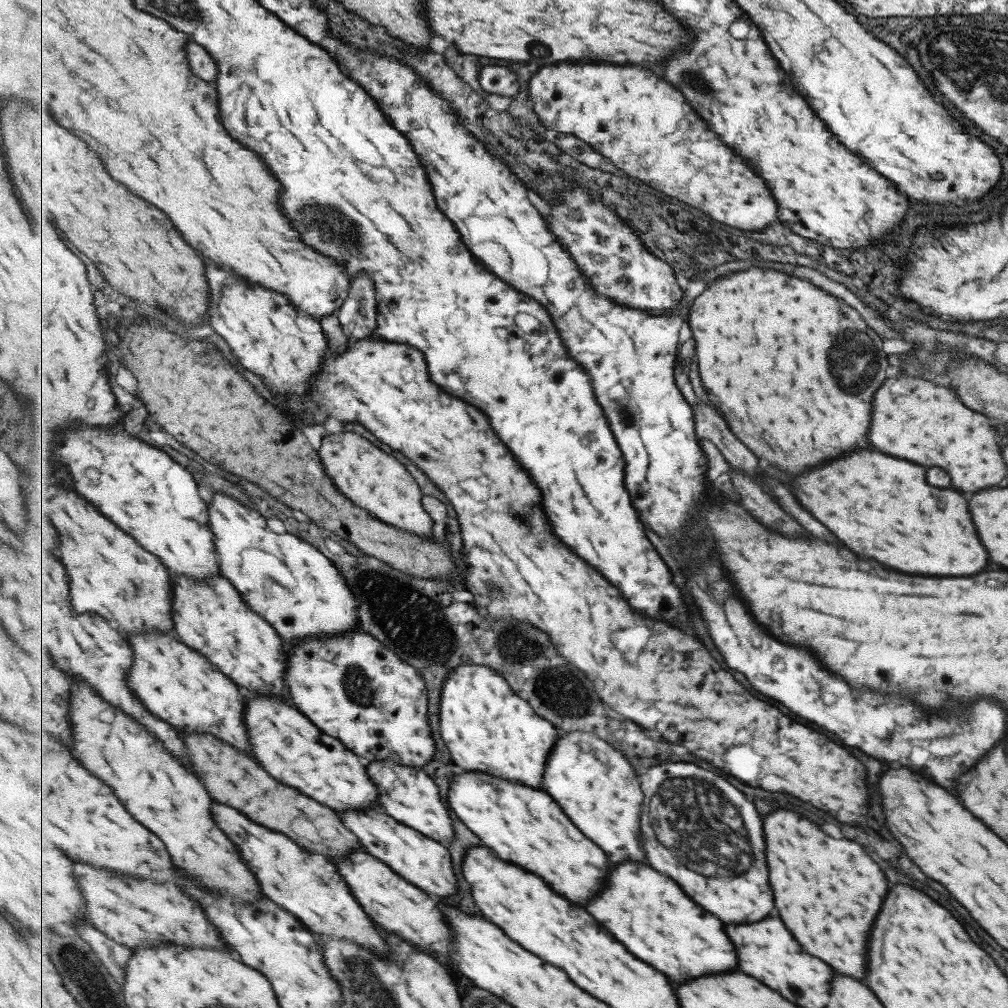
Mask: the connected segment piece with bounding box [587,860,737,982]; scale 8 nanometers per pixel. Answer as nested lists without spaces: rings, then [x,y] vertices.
[[[643,862],[613,864],[605,890],[589,902],[587,910],[603,922],[629,952],[635,952],[639,960],[647,960],[675,982],[737,968],[735,946],[723,930],[723,920],[693,902],[675,880]]]

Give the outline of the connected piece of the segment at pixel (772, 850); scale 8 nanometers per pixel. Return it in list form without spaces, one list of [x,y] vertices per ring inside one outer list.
[[[775,810],[773,814],[769,814],[765,818],[765,832],[771,886],[775,888],[775,906],[781,910],[779,914],[783,916],[783,920],[787,920],[787,928],[795,932],[795,938],[799,940],[799,944],[803,944],[803,948],[807,948],[807,952],[811,952],[811,956],[827,960],[827,964],[831,964],[831,968],[835,968],[837,972],[863,978],[867,932],[887,888],[879,866],[869,856],[865,856],[861,846],[857,846],[855,842],[827,836],[815,822],[801,818],[793,810]]]

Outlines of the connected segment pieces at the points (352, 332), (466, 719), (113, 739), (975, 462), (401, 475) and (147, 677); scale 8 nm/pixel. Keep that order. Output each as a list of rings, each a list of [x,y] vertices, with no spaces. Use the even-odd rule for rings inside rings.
[[[367,272],[355,276],[350,294],[337,314],[348,338],[358,340],[379,334],[381,312],[375,282]]]
[[[463,664],[445,679],[441,693],[441,732],[454,761],[464,771],[483,771],[537,789],[545,789],[543,775],[547,772],[547,759],[563,733],[546,717],[536,713],[533,705],[515,693],[501,674],[479,664]]]
[[[70,676],[73,680],[71,687],[71,712],[69,712],[69,724],[71,724],[71,734],[73,734],[73,754],[75,758],[95,776],[99,776],[105,784],[111,784],[115,788],[115,794],[131,808],[131,814],[141,822],[147,824],[169,848],[173,860],[177,866],[187,868],[191,874],[195,874],[203,884],[209,888],[233,894],[243,900],[258,900],[267,898],[263,892],[259,880],[251,874],[249,866],[243,862],[237,846],[227,838],[223,829],[215,824],[215,816],[211,816],[211,796],[199,776],[191,774],[185,766],[175,760],[175,755],[169,754],[165,750],[165,744],[151,732],[145,730],[143,724],[139,724],[133,716],[125,714],[121,708],[115,708],[105,702],[85,679],[77,679]]]
[[[887,378],[879,390],[875,390],[867,442],[883,454],[913,460],[921,466],[943,468],[951,484],[965,492],[995,486],[1007,476],[1007,468],[997,452],[995,432],[987,420],[965,408],[953,390],[935,386],[923,378]]]
[[[341,430],[339,433],[327,434],[321,442],[318,453],[322,463],[326,465],[326,471],[339,490],[349,499],[383,522],[419,536],[433,536],[438,528],[422,503],[423,490],[395,456],[387,454],[355,432]]]
[[[139,632],[127,639],[135,652],[127,684],[149,712],[179,731],[213,733],[255,758],[245,721],[246,693],[230,676],[220,672],[207,655],[187,646],[174,634]]]

